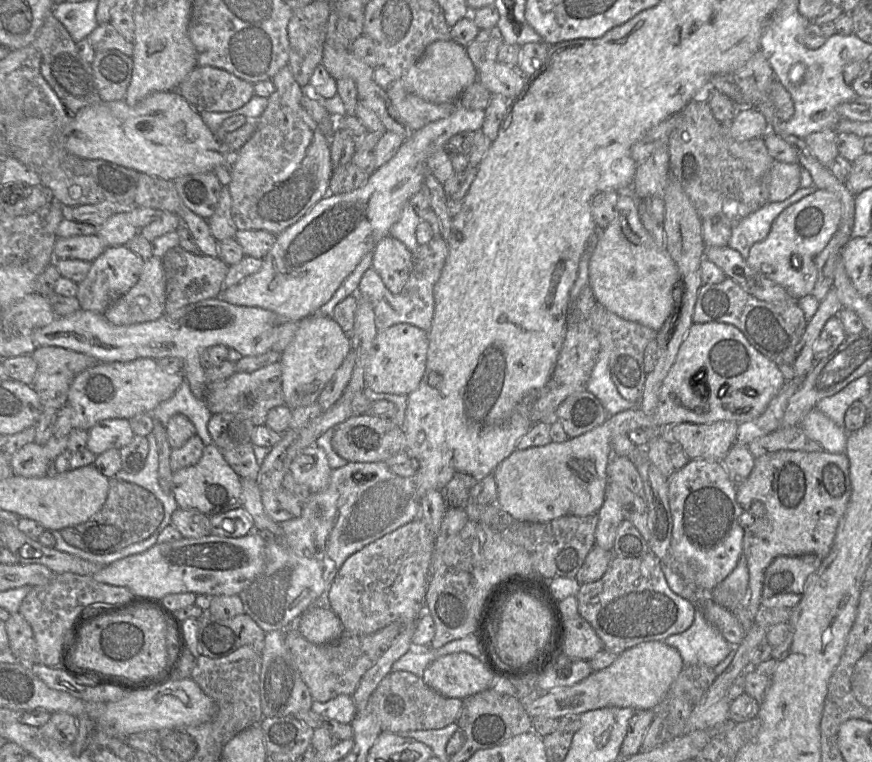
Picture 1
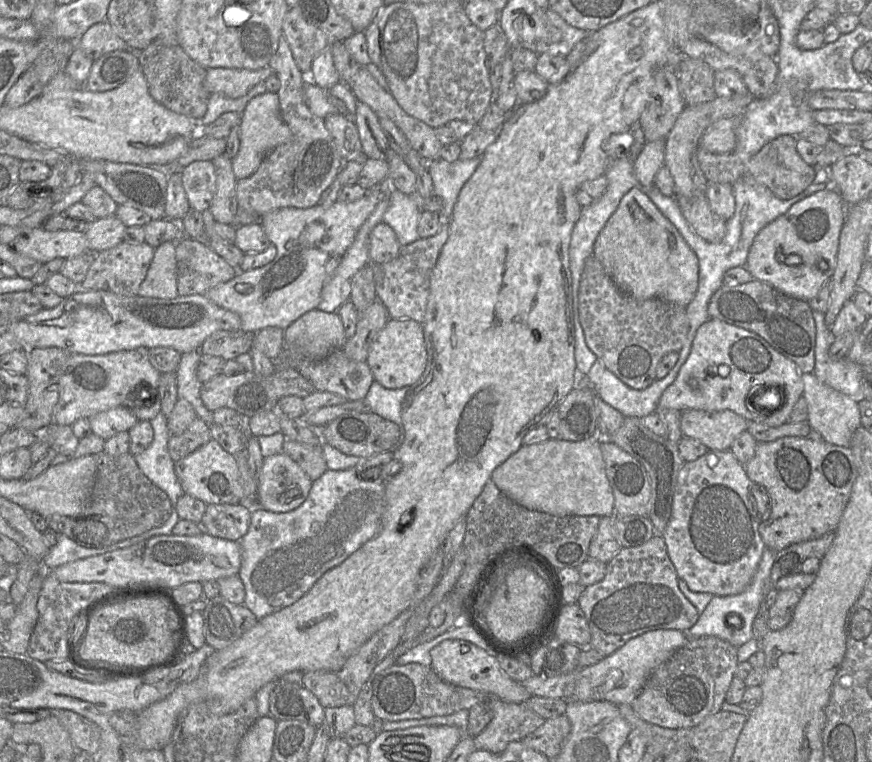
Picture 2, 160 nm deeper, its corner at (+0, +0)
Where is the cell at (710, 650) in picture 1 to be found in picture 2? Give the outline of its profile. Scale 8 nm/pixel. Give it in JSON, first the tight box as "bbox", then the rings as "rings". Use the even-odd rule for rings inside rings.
{"bbox":[683,549,777,648],"rings":[[[765,549],[756,574],[747,588],[738,595],[714,596],[706,609],[700,614],[697,622],[689,630],[684,630],[683,632],[686,633],[690,639],[706,636],[717,637],[736,648],[754,638],[754,619],[767,593],[774,588],[770,583],[770,574],[776,554],[777,553],[769,549]]]}

